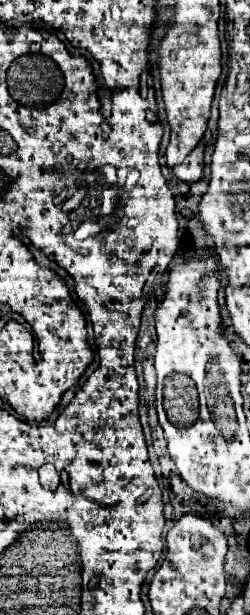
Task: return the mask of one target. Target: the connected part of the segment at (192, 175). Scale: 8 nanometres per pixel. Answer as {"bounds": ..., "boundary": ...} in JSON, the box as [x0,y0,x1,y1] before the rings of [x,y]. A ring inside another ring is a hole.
{"bounds":[173,143,203,183],"boundary":[[[199,143],[199,147],[183,163],[173,167],[173,171],[185,183],[199,181],[203,175],[203,143]]]}

